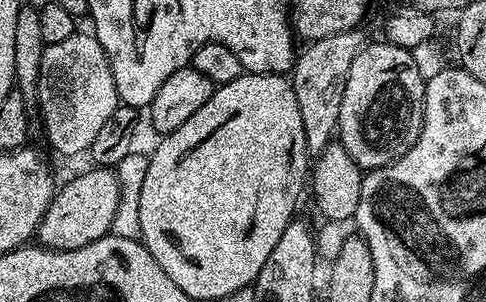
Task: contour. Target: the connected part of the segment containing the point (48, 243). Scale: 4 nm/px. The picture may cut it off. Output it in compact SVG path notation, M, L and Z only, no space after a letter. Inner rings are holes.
M90 168L72 182L58 187L55 199L49 204L37 231L38 245L49 250L85 248L93 240L101 240L112 233L111 225L117 216L119 203L119 176L111 168Z

